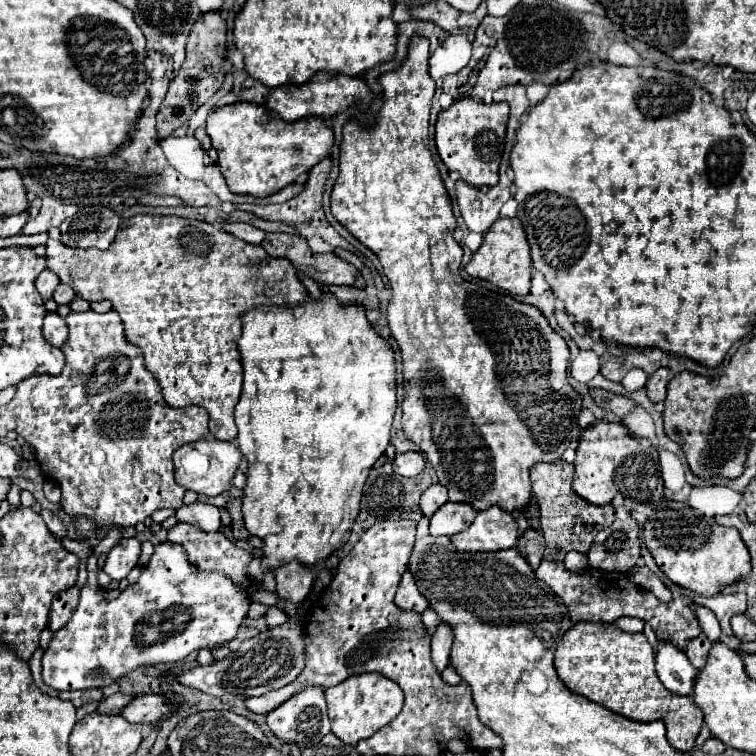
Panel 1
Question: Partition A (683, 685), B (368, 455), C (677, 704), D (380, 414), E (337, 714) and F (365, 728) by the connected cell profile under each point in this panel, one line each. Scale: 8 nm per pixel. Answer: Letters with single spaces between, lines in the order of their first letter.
A
B D
C
E F

